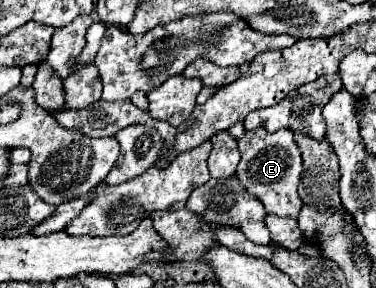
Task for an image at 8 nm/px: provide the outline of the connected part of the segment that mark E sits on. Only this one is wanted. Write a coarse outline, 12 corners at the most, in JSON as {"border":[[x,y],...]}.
{"border":[[289,130],[239,140],[241,186],[267,214],[297,218],[303,172]]}

